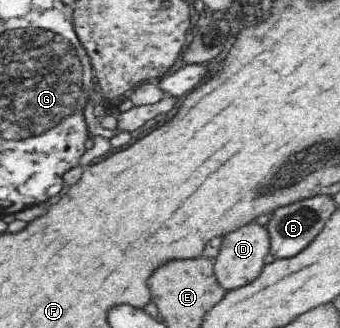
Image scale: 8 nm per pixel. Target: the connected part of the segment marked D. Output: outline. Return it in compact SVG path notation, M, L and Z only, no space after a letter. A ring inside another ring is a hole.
M255 221L240 225L239 228L232 229L231 232L222 236L219 254L214 259L214 271L223 289L231 291L246 286L255 282L263 274L263 267L266 266L265 256L270 253L271 239L266 224L257 224Z

